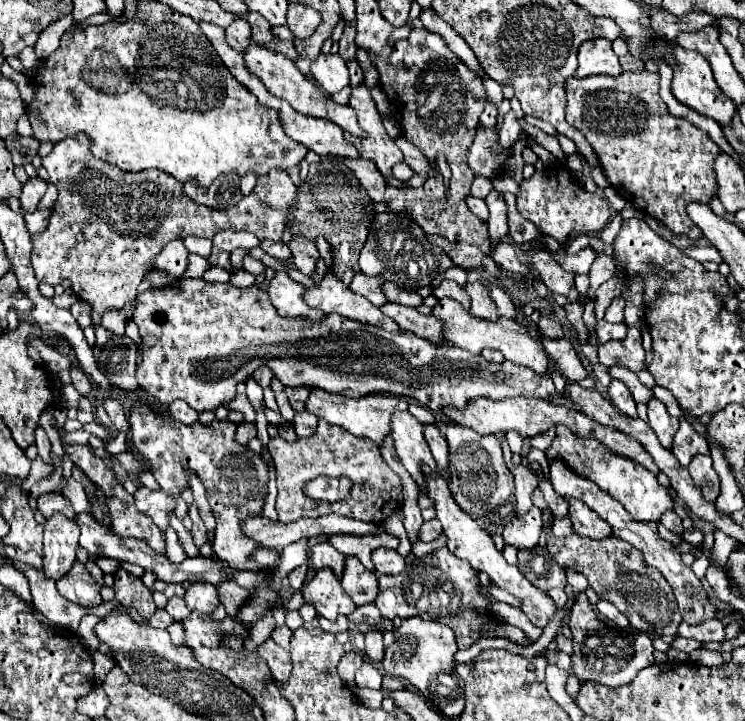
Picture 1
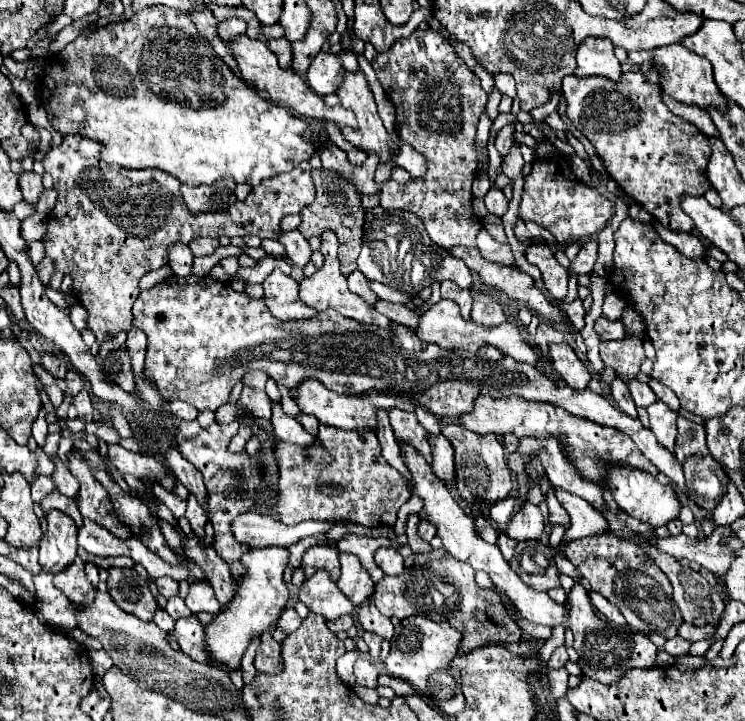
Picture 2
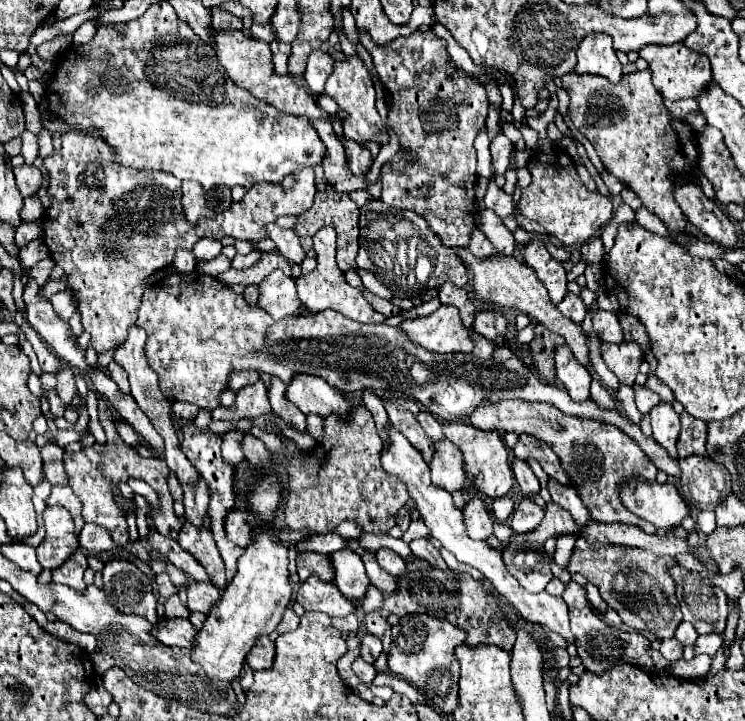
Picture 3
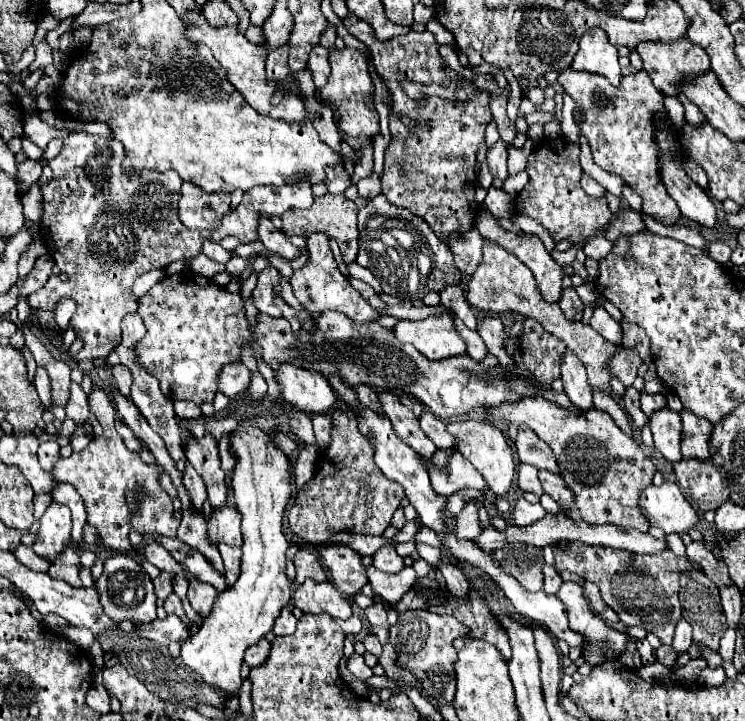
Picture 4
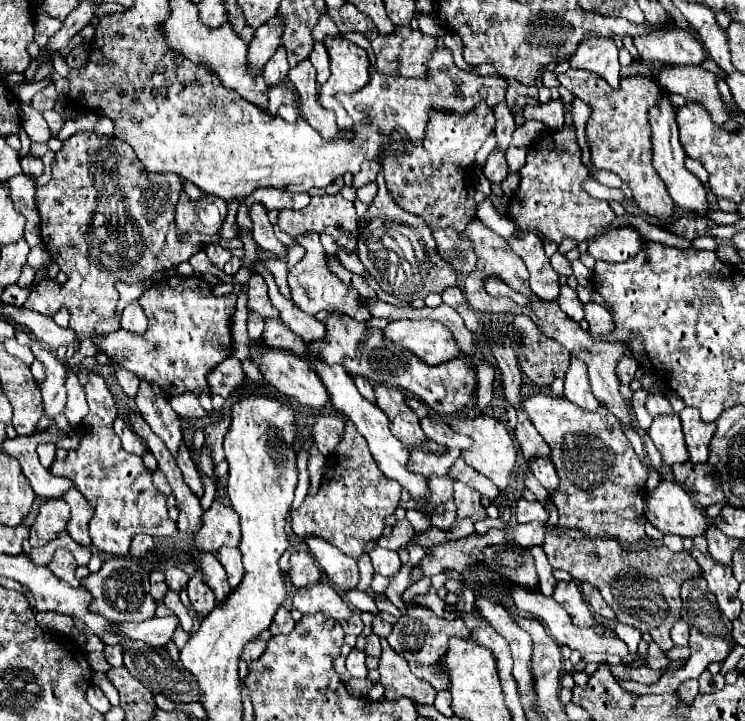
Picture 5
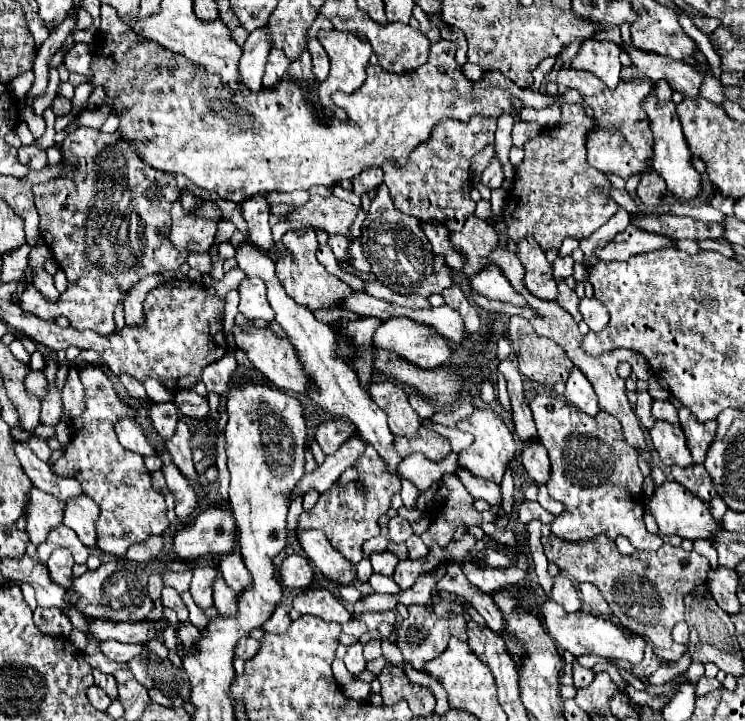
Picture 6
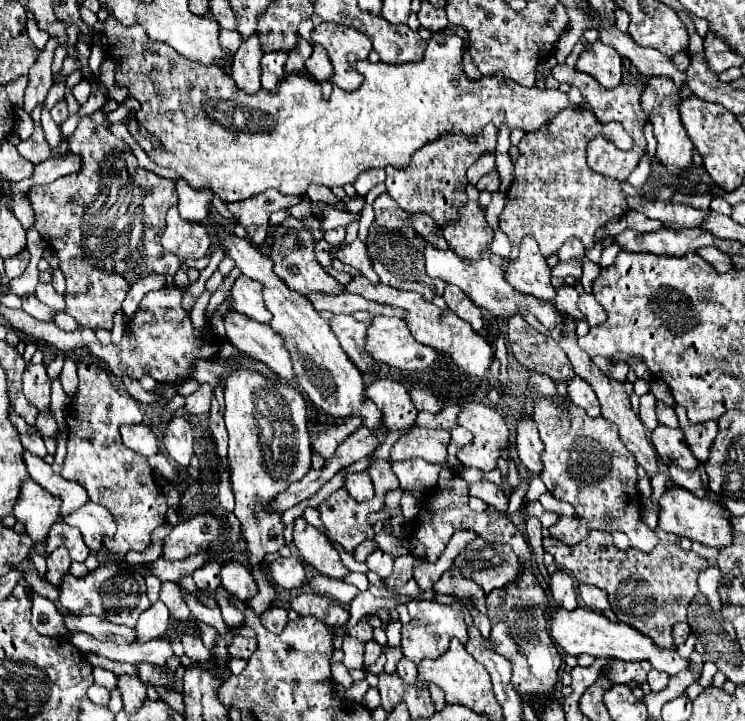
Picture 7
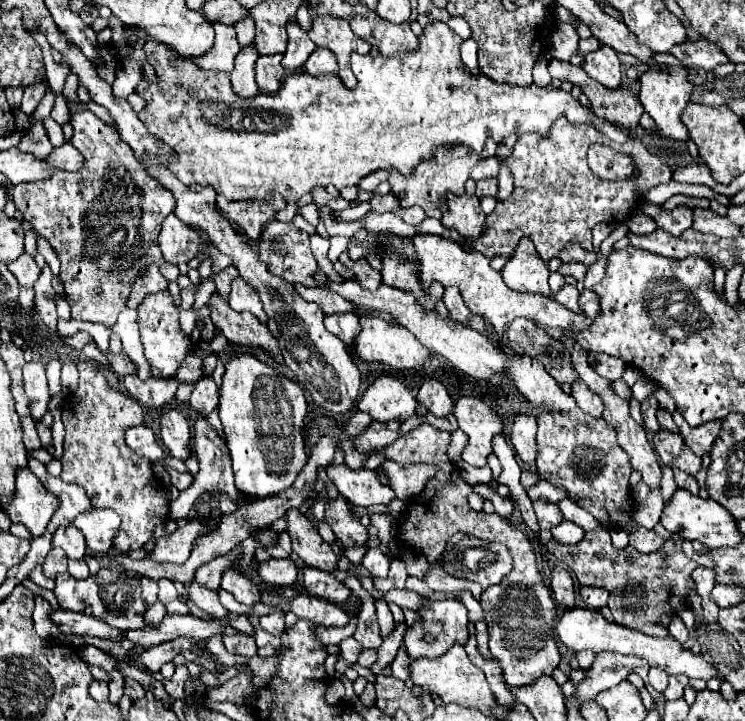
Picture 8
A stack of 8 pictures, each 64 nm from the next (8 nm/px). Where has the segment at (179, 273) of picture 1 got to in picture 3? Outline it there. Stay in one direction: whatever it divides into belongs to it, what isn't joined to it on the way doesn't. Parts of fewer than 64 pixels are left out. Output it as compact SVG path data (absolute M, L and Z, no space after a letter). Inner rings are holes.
M180 250L176 252L176 260L174 260L174 266L180 274L188 274L188 272L194 272L194 266L196 266L196 256L188 250Z

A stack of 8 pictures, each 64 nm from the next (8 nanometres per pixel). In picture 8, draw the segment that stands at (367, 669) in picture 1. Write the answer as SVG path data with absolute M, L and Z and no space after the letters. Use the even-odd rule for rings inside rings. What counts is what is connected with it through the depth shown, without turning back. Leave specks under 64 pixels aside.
M346 638L346 640L342 640L338 646L340 646L342 659L336 663L336 670L343 674L348 666L356 662L358 654L362 652L362 644L360 644L358 640L354 640L354 638Z

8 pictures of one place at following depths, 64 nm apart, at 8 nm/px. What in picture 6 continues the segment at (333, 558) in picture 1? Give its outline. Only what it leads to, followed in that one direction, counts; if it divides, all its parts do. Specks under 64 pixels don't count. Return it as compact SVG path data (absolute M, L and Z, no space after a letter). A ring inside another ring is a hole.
M300 554L286 556L286 560L280 564L278 570L280 570L280 582L286 588L306 588L314 578L310 562Z

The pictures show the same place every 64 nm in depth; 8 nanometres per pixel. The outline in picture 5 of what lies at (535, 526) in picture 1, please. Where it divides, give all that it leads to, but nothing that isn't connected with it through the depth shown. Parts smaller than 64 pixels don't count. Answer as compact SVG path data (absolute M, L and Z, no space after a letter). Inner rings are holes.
M524 498L518 500L518 508L516 508L516 520L520 524L524 522L546 522L548 520L548 510L540 504L540 502L528 502Z

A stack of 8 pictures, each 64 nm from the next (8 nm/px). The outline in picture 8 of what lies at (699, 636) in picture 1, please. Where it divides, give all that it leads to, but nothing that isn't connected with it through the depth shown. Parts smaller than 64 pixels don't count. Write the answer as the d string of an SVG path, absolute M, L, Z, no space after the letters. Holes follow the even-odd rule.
M678 616L672 618L672 622L670 622L670 626L668 626L668 632L670 632L678 642L682 642L682 644L690 638L690 630L686 628L686 624L684 624Z

